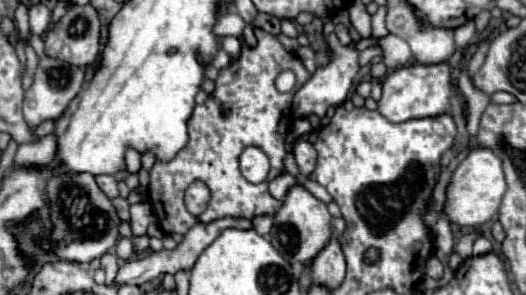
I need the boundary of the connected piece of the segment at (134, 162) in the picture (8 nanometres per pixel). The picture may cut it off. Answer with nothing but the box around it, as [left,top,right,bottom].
[125,150,141,172]

